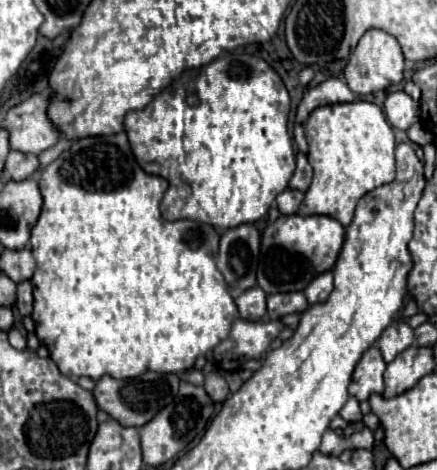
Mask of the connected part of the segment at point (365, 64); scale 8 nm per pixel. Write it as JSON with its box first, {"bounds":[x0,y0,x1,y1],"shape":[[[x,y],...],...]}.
{"bounds":[344,29,404,95],"shape":[[[368,29],[358,41],[354,53],[350,55],[350,61],[344,69],[344,79],[356,95],[370,95],[388,89],[390,85],[398,85],[402,81],[402,73],[404,73],[404,55],[396,37],[382,29]]]}

